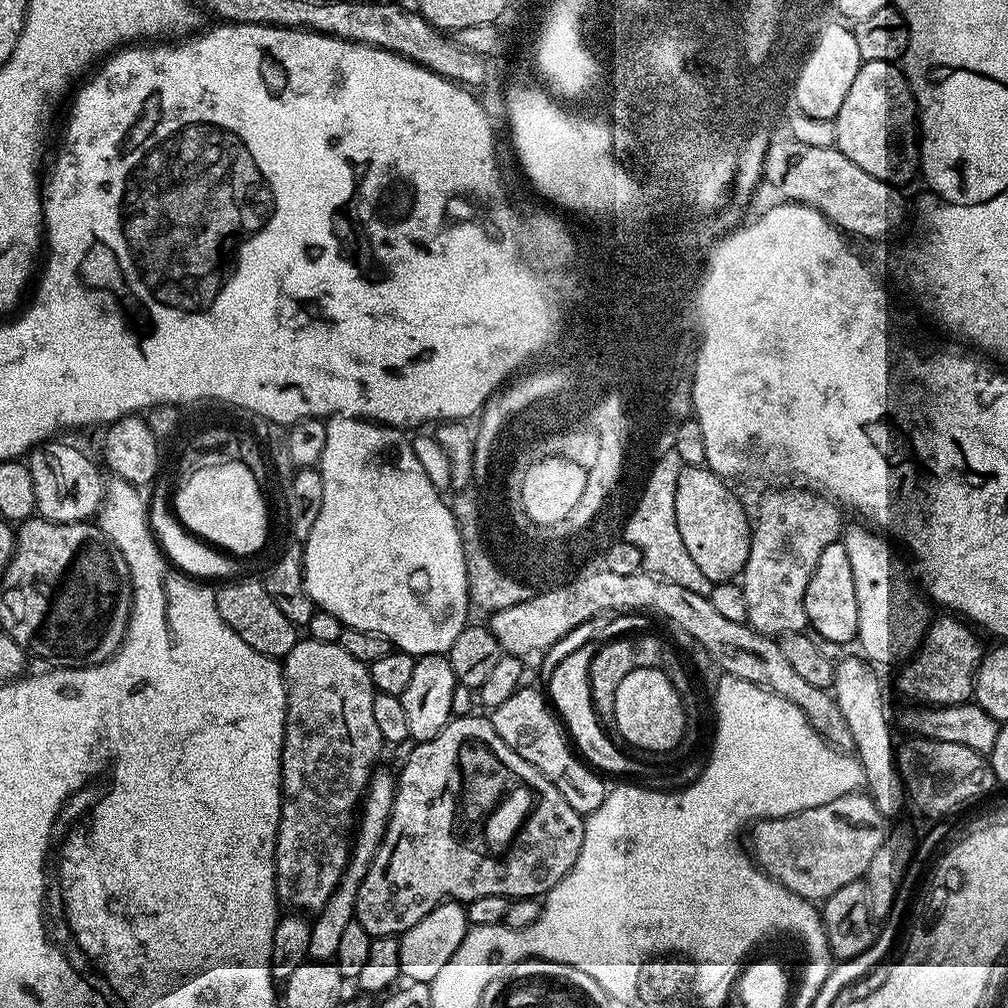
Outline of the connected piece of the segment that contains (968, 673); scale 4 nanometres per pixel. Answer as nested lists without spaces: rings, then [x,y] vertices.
[[[940,614],[936,621],[927,625],[924,641],[916,657],[905,666],[896,680],[896,688],[908,699],[920,706],[941,704],[962,704],[974,696],[976,669],[986,655],[986,648],[980,645],[977,629],[956,614]]]

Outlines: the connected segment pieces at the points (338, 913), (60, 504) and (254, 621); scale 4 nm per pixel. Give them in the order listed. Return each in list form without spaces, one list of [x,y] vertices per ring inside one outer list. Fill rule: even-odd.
[[[377,771],[373,775],[366,793],[366,811],[362,816],[362,823],[358,828],[358,835],[354,840],[351,857],[348,861],[348,870],[344,874],[344,879],[334,890],[334,894],[326,902],[326,906],[315,913],[311,921],[312,929],[310,930],[310,946],[308,947],[309,957],[313,960],[331,961],[338,950],[338,942],[342,938],[346,926],[356,914],[356,895],[358,886],[362,878],[366,878],[366,870],[378,850],[378,846],[384,840],[384,831],[388,828],[388,819],[392,813],[392,803],[396,797],[396,780],[388,772]],[[368,808],[368,813],[367,812]]]
[[[56,443],[38,444],[26,456],[39,519],[53,520],[59,524],[91,521],[104,502],[105,479],[100,478],[99,470],[86,453],[79,452],[72,444]]]
[[[242,579],[221,583],[219,585],[221,588],[215,589],[218,614],[224,619],[226,626],[230,626],[230,630],[234,630],[238,638],[242,638],[242,642],[246,642],[254,650],[261,652],[263,656],[273,658],[288,656],[290,650],[294,650],[298,639],[297,625],[292,624],[290,618],[282,614],[282,610],[278,610],[274,598],[270,598],[270,594],[259,579]]]

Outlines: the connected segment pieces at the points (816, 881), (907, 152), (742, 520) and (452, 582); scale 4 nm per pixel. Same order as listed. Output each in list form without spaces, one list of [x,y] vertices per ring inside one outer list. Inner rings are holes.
[[[863,791],[851,792],[822,806],[792,812],[788,816],[776,816],[772,820],[755,821],[750,828],[750,855],[756,867],[765,872],[770,879],[786,886],[803,900],[823,902],[830,898],[830,894],[834,894],[834,890],[842,890],[842,886],[850,886],[850,882],[859,880],[866,874],[878,846],[882,846],[884,841],[884,824],[885,817],[881,816],[878,806],[874,806],[872,799]]]
[[[863,61],[850,90],[846,90],[846,99],[835,122],[835,147],[854,166],[862,166],[866,174],[874,174],[874,178],[897,186],[905,186],[918,176],[921,171],[918,109],[912,86],[899,63]]]
[[[685,466],[674,494],[678,534],[682,534],[690,558],[694,558],[713,585],[735,581],[743,573],[754,527],[753,521],[748,521],[743,502],[724,484],[727,483],[707,466]]]
[[[333,416],[326,423],[326,450],[318,465],[322,478],[322,510],[314,521],[314,530],[310,530],[308,539],[303,541],[304,549],[304,589],[313,605],[321,612],[329,612],[340,619],[345,628],[357,628],[363,632],[382,634],[399,651],[408,652],[414,657],[443,656],[454,646],[454,638],[462,634],[469,623],[466,558],[463,556],[463,540],[459,534],[449,501],[426,478],[426,470],[418,463],[412,449],[411,439],[401,429],[387,424],[377,424],[370,420],[361,420],[359,416]]]

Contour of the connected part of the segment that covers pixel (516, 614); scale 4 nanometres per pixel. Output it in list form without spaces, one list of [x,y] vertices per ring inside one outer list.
[[[603,570],[603,575],[596,572],[590,574],[587,583],[575,578],[569,579],[563,586],[545,589],[517,606],[491,613],[488,627],[500,644],[501,651],[524,658],[527,657],[526,654],[545,651],[597,612],[612,611],[620,614],[623,608],[628,612],[657,612],[658,615],[665,616],[686,635],[693,636],[712,655],[712,660],[721,668],[721,673],[769,688],[774,694],[786,698],[789,704],[798,706],[798,710],[806,714],[810,726],[814,726],[814,730],[827,744],[841,750],[854,749],[854,738],[850,738],[846,718],[842,718],[842,710],[838,710],[835,696],[827,688],[805,682],[793,670],[786,654],[782,654],[779,639],[763,636],[746,622],[732,622],[725,615],[718,614],[709,597],[694,594],[694,590],[686,590],[686,586],[663,580],[652,572]]]

